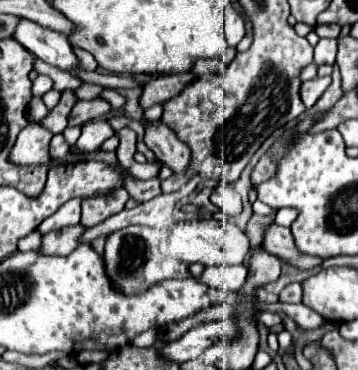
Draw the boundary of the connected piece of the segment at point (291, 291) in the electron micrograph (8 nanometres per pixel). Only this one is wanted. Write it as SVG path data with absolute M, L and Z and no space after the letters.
M290 283L282 289L280 293L280 301L282 303L300 303L302 301L302 287L300 283Z

